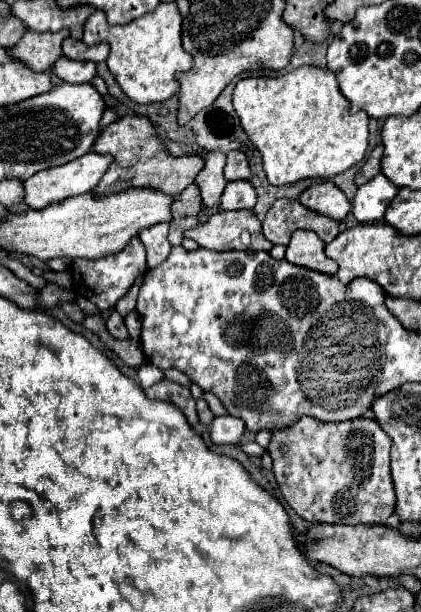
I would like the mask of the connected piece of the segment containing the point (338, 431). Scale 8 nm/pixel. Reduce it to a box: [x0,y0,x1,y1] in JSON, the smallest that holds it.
[268,416,394,526]

